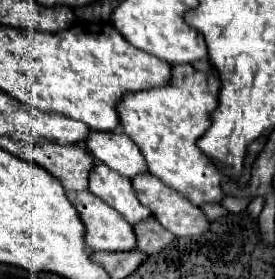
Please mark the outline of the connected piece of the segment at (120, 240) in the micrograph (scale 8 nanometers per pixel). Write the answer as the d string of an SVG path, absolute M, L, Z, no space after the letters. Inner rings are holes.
M66 191L84 223L84 241L88 251L130 251L134 249L134 231L126 219L108 207L90 191Z

